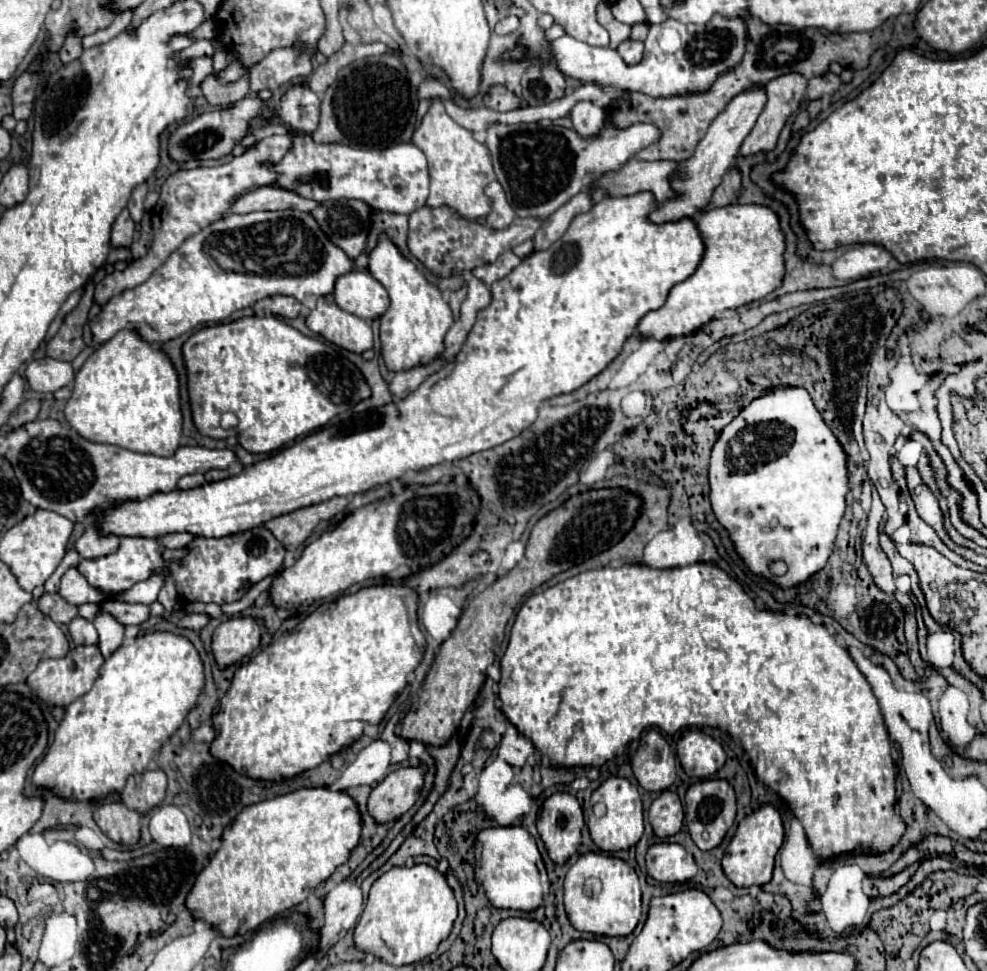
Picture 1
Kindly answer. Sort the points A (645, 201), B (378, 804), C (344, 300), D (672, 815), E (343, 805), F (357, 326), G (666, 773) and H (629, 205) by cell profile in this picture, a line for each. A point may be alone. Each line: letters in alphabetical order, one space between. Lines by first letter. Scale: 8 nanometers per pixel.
A H
B
C
D
E
F
G

